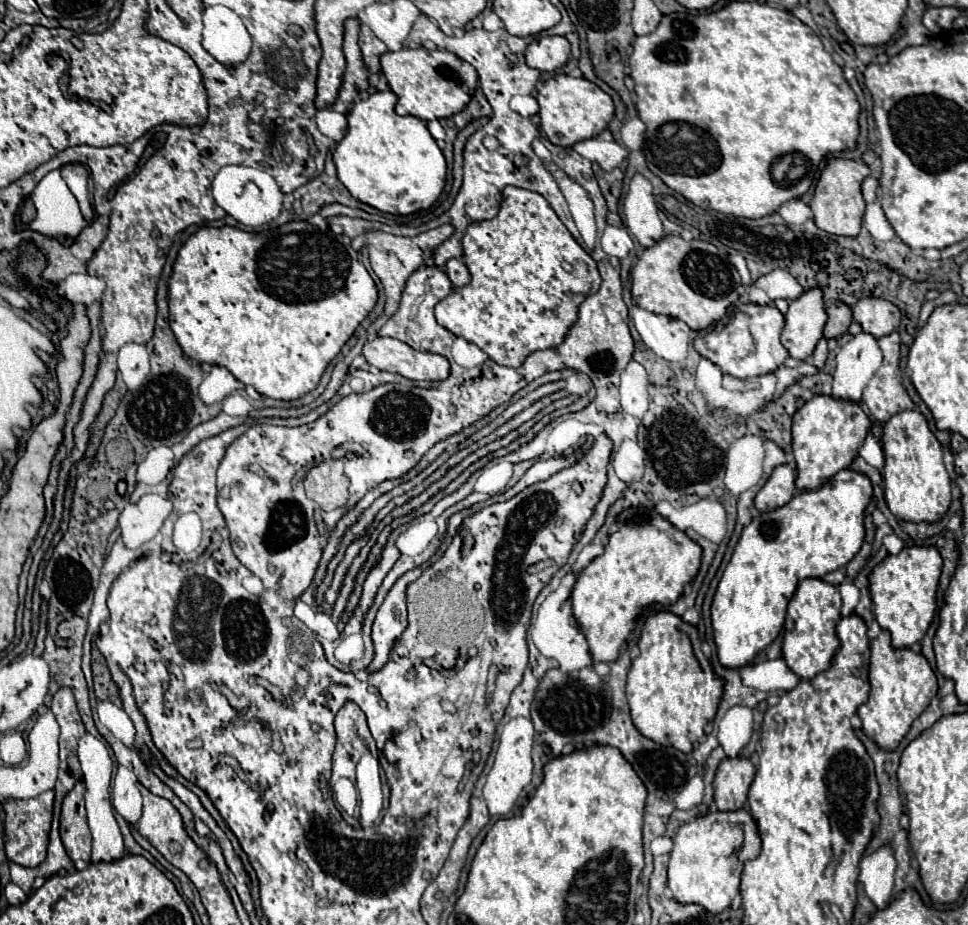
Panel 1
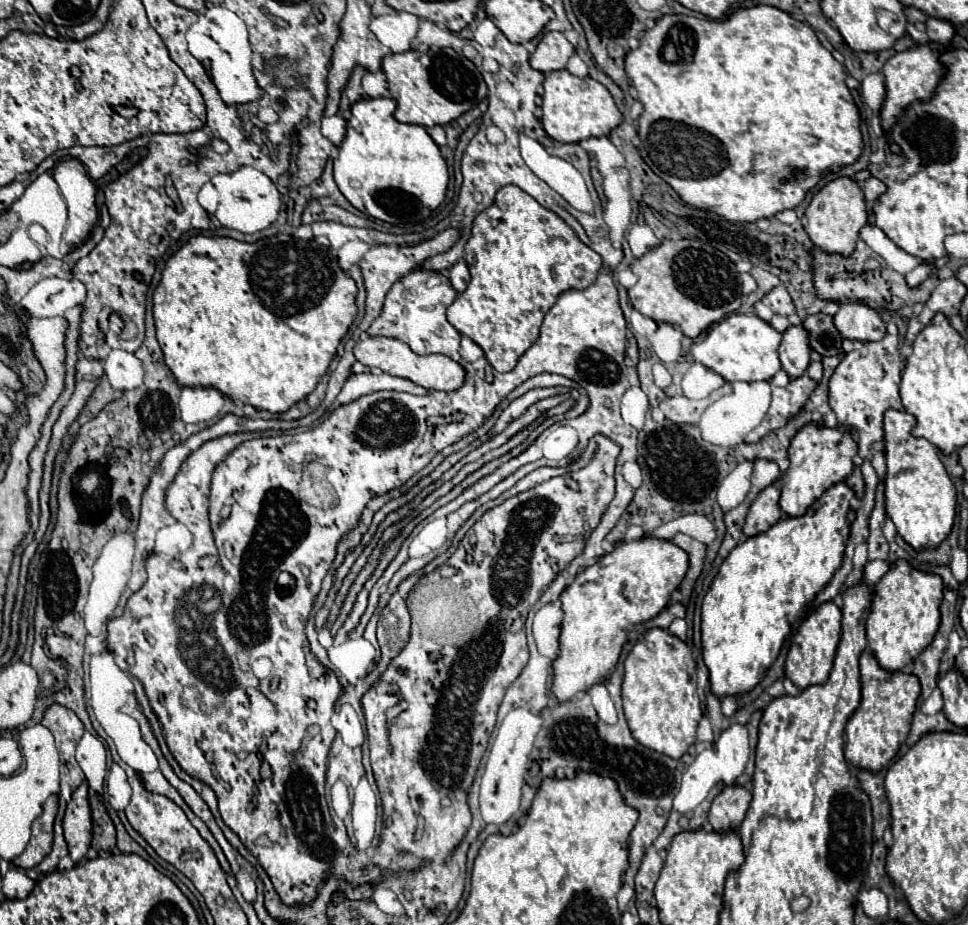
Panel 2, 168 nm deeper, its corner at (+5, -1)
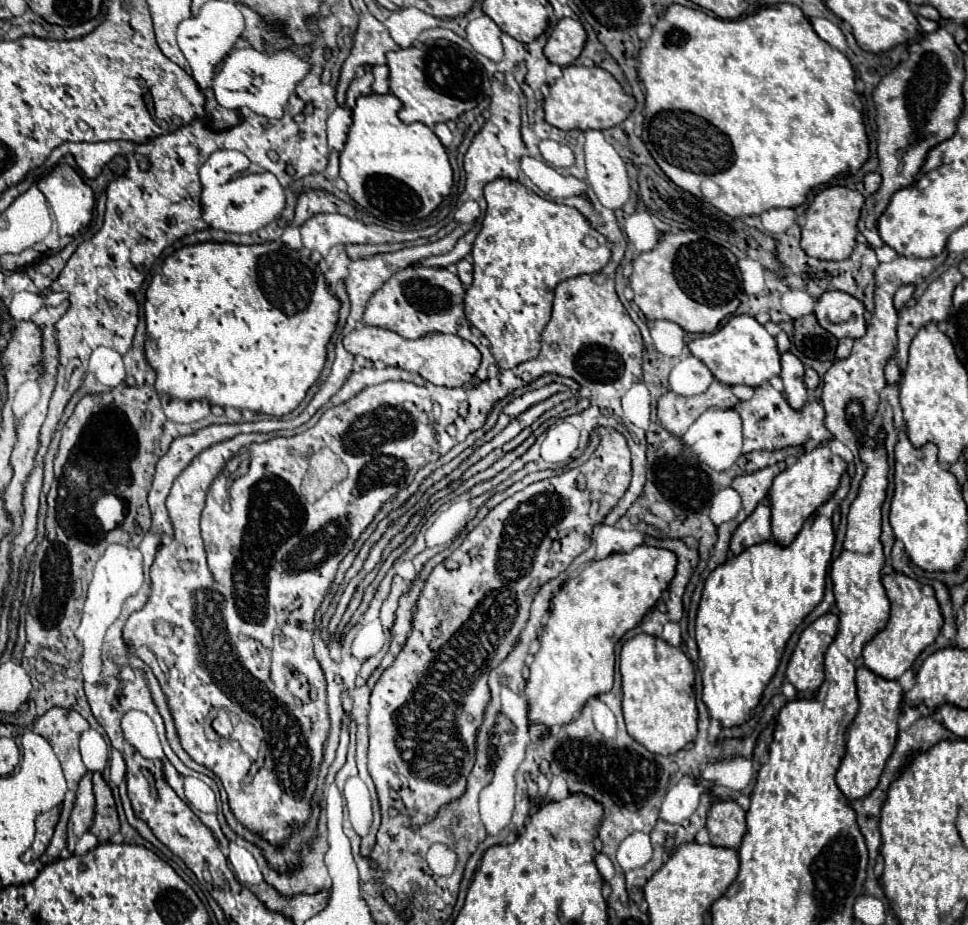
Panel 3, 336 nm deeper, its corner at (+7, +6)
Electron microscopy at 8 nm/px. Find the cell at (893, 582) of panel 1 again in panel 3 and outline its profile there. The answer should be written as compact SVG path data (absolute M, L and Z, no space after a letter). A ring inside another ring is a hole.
M901 572L885 574L881 578L881 582L883 582L885 592L891 602L889 622L863 648L863 662L877 676L883 676L887 680L897 680L907 668L913 666L915 658L929 644L935 642L935 638L943 626L943 616L941 616L941 608L937 604L937 598L935 598L935 590L929 584L921 584Z

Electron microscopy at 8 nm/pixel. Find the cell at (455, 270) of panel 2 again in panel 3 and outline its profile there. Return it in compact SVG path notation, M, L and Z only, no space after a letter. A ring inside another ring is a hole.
M463 258L463 260L457 262L457 276L459 276L459 280L463 282L465 288L471 284L471 280L473 280L473 266L471 266L469 260Z

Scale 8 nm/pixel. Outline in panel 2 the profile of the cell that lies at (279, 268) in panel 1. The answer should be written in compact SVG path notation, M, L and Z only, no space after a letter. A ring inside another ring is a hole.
M197 235L197 237L191 237L189 243L183 245L167 261L163 269L163 279L153 293L153 317L155 317L157 341L163 351L165 365L173 373L179 387L215 387L231 401L241 401L245 405L251 405L255 409L265 409L269 413L285 413L291 405L303 401L317 387L321 377L327 373L337 353L337 345L341 343L343 335L347 333L347 329L351 327L357 315L355 295L357 295L355 281L339 267L337 259L331 255L327 247L315 245L313 241L299 241L299 239L293 239L291 235L273 235L257 243L241 243L231 237Z

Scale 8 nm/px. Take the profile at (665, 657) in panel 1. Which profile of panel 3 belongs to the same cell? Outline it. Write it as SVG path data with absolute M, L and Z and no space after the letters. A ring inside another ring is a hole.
M637 634L631 640L627 640L621 648L619 656L619 670L622 678L622 711L627 724L627 732L643 744L647 750L655 754L675 754L679 752L687 742L693 742L697 736L697 704L695 704L695 668L693 662L687 658L687 654L679 646L667 644L659 636L651 634Z

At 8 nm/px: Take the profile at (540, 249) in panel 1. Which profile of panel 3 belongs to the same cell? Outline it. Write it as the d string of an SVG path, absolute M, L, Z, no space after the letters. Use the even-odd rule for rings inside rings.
M493 180L485 188L485 200L485 218L471 250L473 282L465 292L465 316L469 324L481 330L481 334L491 342L491 354L499 368L515 368L539 354L541 332L551 318L555 286L581 274L599 272L611 258L611 252L607 248L607 240L593 230L575 208L545 200L515 180Z

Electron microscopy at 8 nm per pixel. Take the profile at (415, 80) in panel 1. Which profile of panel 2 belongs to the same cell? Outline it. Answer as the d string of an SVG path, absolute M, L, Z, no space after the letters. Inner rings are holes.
M443 49L437 53L391 53L383 59L383 71L387 75L389 93L397 101L395 119L401 123L415 123L423 127L447 125L473 109L487 95L487 85L477 67L453 49Z

